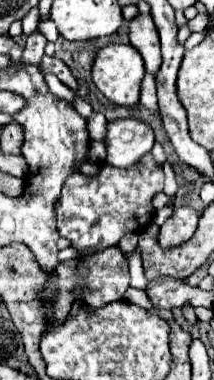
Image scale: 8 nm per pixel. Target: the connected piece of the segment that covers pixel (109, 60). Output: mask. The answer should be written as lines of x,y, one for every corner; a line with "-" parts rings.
106,45
96,55
92,81
108,101
134,107
140,99
144,73
144,61
132,45

